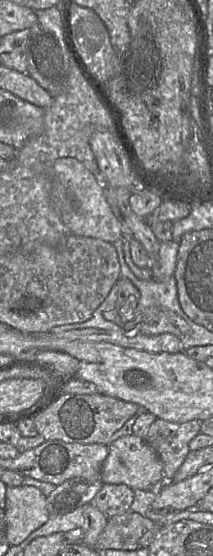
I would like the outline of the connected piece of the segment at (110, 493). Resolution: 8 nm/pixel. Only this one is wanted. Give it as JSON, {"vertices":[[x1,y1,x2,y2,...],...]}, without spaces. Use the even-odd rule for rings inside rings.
{"vertices":[[103,484,92,503,108,518,130,511,133,490,125,484]]}

